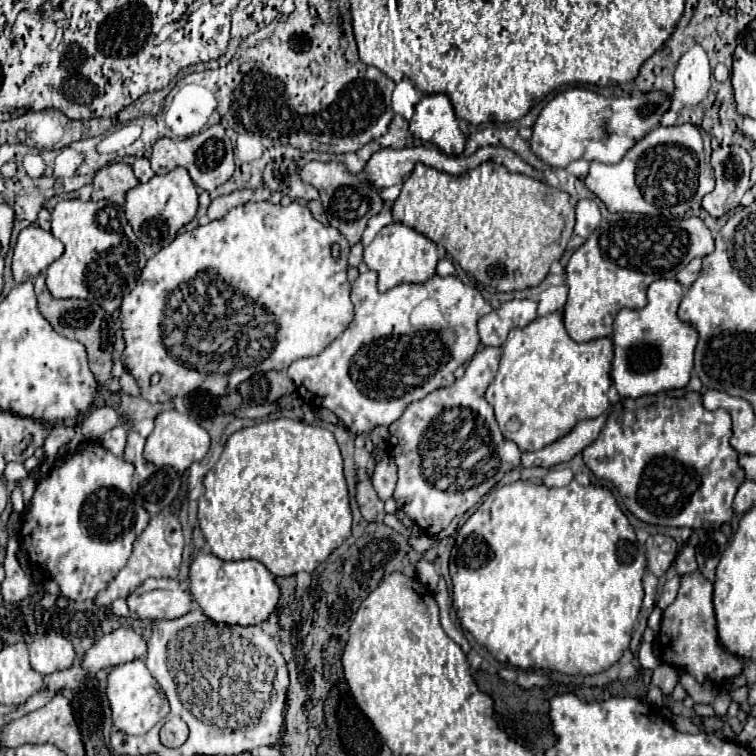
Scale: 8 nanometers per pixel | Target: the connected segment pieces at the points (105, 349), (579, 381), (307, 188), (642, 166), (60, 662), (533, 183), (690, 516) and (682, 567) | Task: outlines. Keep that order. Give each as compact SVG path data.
M44 272L40 276L36 276L32 282L34 288L36 288L38 310L42 312L42 316L52 324L52 328L56 332L60 332L62 336L66 336L70 340L78 340L78 342L82 342L86 346L90 370L92 370L92 374L96 376L98 382L110 380L112 348L114 348L114 324L112 324L110 314L106 310L102 310L98 304L92 304L88 300L78 300L78 298L56 300L56 298L52 298L52 294L48 292L46 282L44 282Z
M562 312L536 318L528 326L512 330L504 344L504 354L500 360L496 380L486 390L486 400L494 408L494 416L502 436L516 442L522 452L542 450L544 446L566 436L580 420L598 418L600 414L604 414L610 408L608 390L612 386L612 358L614 348L610 338L598 338L584 344L574 342L564 328Z
M292 160L270 162L264 170L264 184L270 186L272 192L280 190L290 198L302 198L306 202L316 200L316 188L300 180L298 166Z
M658 126L636 142L618 164L592 162L586 176L586 188L592 190L610 212L682 218L692 208L694 212L700 210L702 198L714 190L710 152L710 140L698 126Z
M46 634L30 644L30 664L42 676L70 668L74 662L72 642L58 634Z
M484 162L480 164L478 168L474 170L468 170L464 174L446 174L446 172L440 172L436 168L428 168L426 164L416 164L416 168L412 170L412 174L404 180L404 186L400 190L400 196L394 200L392 204L392 220L394 222L402 222L410 228L414 228L416 232L424 234L426 238L430 238L432 242L436 244L442 244L446 248L446 252L454 258L454 262L458 262L462 266L462 270L473 278L486 290L496 290L496 292L512 292L512 290L524 290L524 288L530 288L530 286L538 286L546 274L548 274L548 268L554 260L560 260L560 256L564 254L564 248L572 236L572 230L574 230L574 206L570 204L570 196L564 192L564 190L558 190L558 188L552 188L552 186L546 186L544 182L540 180L534 180L530 176L524 176L524 174L512 174L508 172L504 166L500 164L492 164L492 162Z
M688 392L680 398L666 394L644 396L638 400L620 400L614 404L614 412L608 414L608 422L598 440L584 448L584 464L596 478L612 482L626 508L642 522L656 526L676 528L702 528L706 522L720 527L733 517L735 495L744 482L744 470L738 466L738 452L730 446L732 420L728 412L706 410L700 404L698 392Z
M686 544L686 546L682 548L682 552L678 554L678 558L676 558L676 564L674 564L674 566L676 566L676 572L680 572L680 576L682 576L682 574L688 574L688 572L694 572L694 570L698 568L694 546Z

